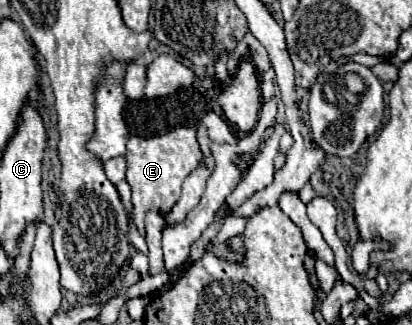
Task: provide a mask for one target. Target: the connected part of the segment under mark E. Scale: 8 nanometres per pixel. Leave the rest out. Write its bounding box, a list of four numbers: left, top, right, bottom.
[126,127,214,237]

